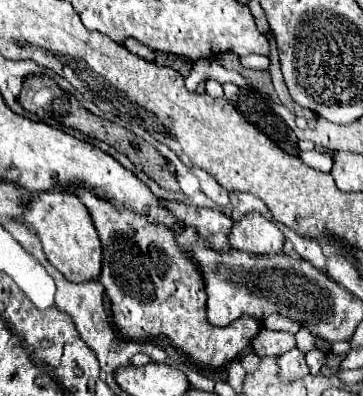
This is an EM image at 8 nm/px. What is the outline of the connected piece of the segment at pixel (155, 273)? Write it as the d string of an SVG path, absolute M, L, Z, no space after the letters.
M76 194L88 208L98 230L104 260L100 282L112 302L112 320L118 332L128 340L146 340L166 336L176 348L184 350L194 360L210 368L220 368L232 362L252 336L258 334L262 322L254 318L238 318L226 328L214 328L206 322L204 282L196 264L176 246L174 234L168 228L152 226L140 214L124 214L92 194Z

